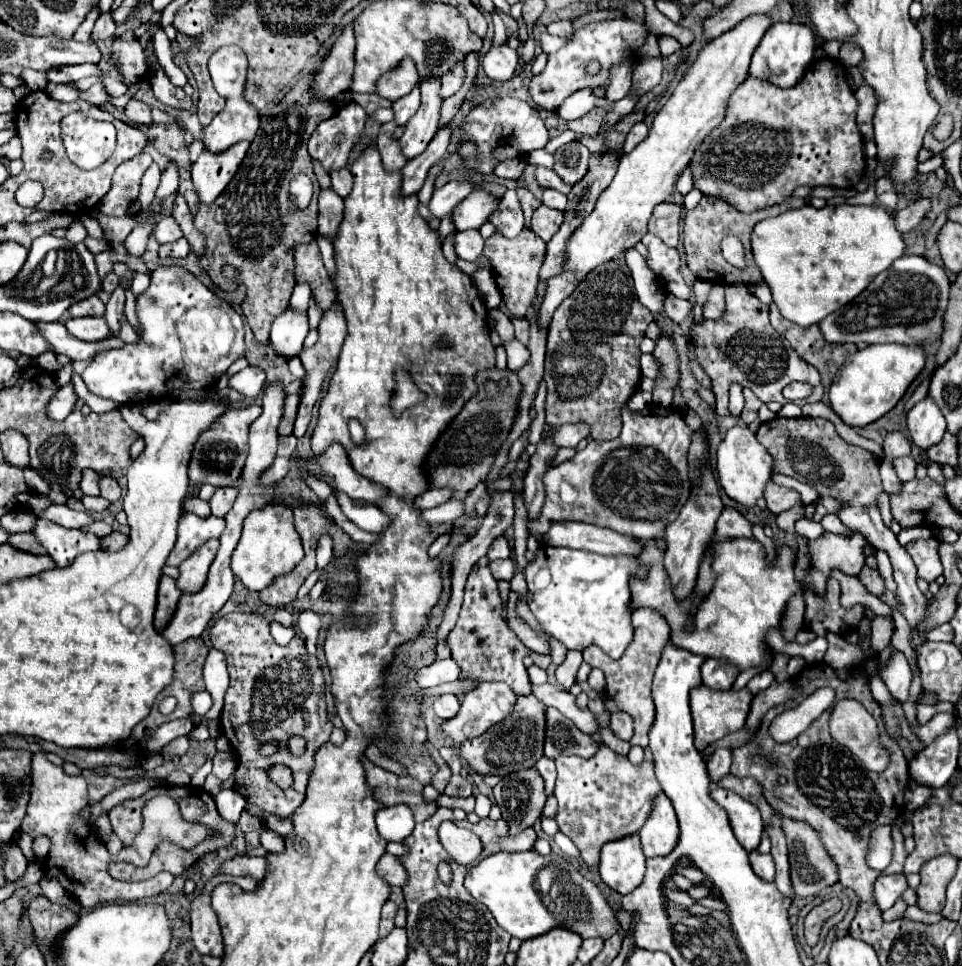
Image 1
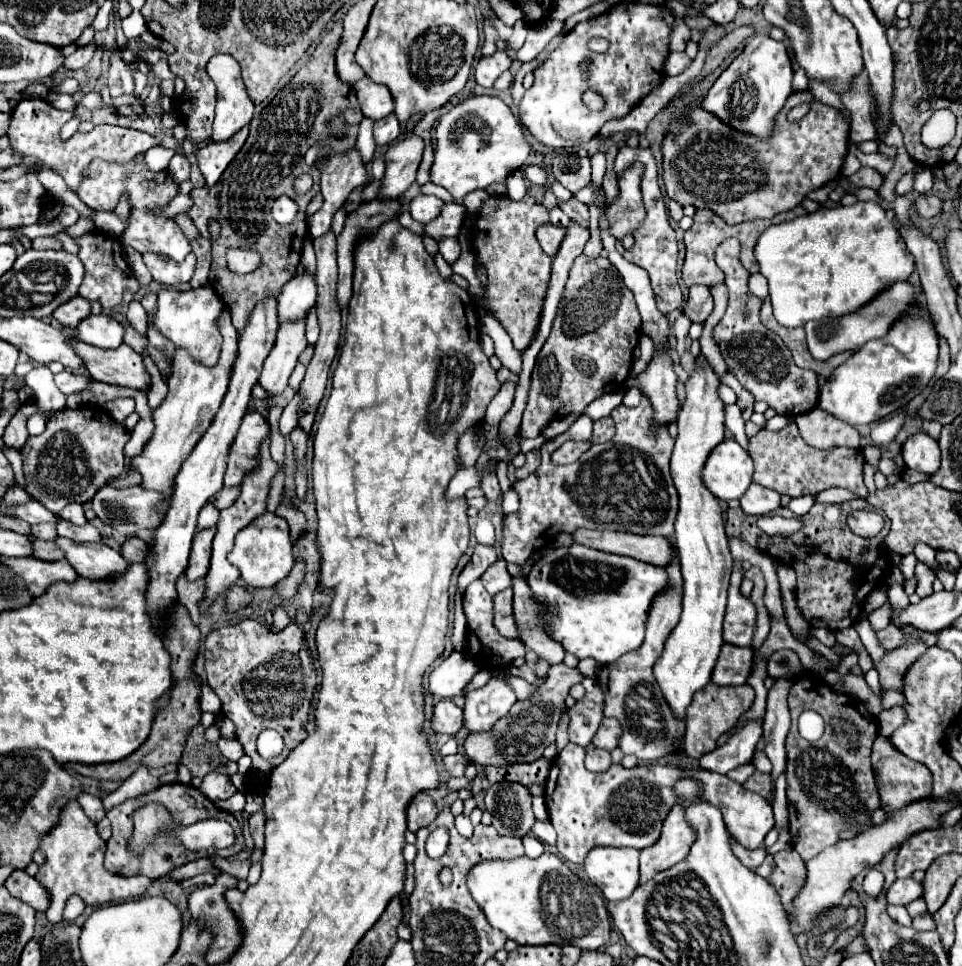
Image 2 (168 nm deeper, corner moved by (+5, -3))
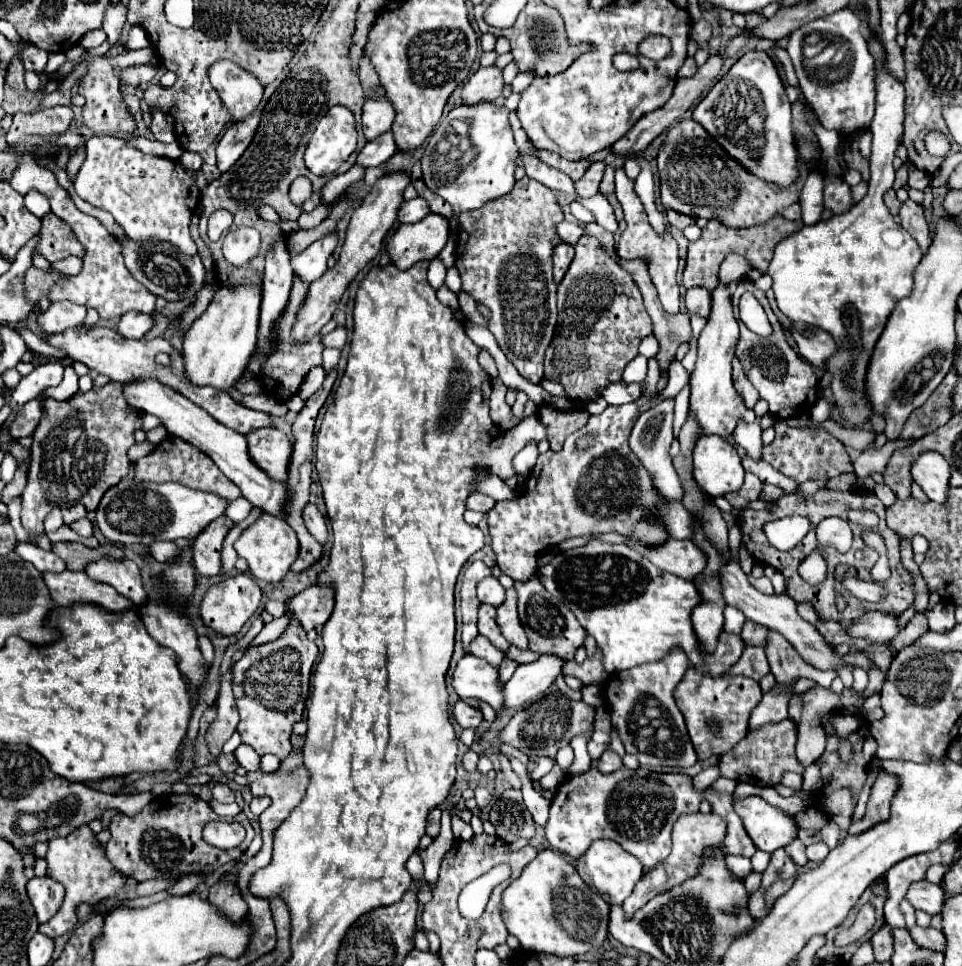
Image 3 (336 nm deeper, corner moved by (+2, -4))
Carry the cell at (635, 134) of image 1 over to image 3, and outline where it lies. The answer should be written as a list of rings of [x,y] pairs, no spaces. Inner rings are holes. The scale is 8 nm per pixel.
[[[624,169],[616,171],[616,197],[624,209],[624,219],[626,219],[626,229],[620,235],[616,253],[620,259],[644,259],[648,257],[648,269],[650,269],[650,279],[658,291],[660,303],[664,307],[666,313],[674,315],[680,311],[680,289],[678,289],[678,281],[676,281],[676,271],[678,271],[678,245],[674,241],[674,237],[670,233],[666,235],[658,235],[646,217],[646,211],[634,191],[634,181],[630,181],[624,173]]]

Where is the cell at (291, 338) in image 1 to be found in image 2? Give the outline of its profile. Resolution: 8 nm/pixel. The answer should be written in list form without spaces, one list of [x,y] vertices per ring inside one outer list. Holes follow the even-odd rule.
[[[303,264],[297,266],[297,276],[285,284],[281,296],[277,296],[277,320],[279,326],[287,322],[303,320],[309,312],[309,308],[315,304],[317,298],[317,286],[311,274]]]

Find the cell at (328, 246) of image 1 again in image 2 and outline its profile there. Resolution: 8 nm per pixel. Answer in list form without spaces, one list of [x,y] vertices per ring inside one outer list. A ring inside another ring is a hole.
[[[313,306],[308,314],[307,321],[306,321],[306,338],[308,345],[314,347],[320,333],[320,328],[318,324],[317,318],[317,306]]]

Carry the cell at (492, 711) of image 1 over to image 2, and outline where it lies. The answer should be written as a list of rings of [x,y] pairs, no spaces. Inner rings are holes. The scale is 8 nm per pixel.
[[[491,678],[483,688],[465,694],[463,726],[473,732],[489,732],[515,702],[515,692],[507,680]]]

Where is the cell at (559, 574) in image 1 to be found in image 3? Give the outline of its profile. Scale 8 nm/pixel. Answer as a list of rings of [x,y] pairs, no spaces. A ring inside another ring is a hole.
[[[590,541],[580,549],[558,553],[546,567],[538,569],[536,577],[548,593],[572,609],[586,633],[596,639],[604,651],[608,673],[660,661],[674,647],[680,647],[694,669],[708,677],[720,677],[740,659],[746,647],[740,635],[722,631],[716,651],[702,657],[692,627],[692,609],[702,603],[696,585],[664,573],[628,545]]]

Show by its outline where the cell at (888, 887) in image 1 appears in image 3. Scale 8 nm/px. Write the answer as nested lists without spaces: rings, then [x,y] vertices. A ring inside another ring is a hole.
[[[920,881],[908,889],[906,899],[912,903],[914,909],[922,909],[928,915],[942,913],[944,907],[944,891],[940,885],[934,885],[930,881]]]

